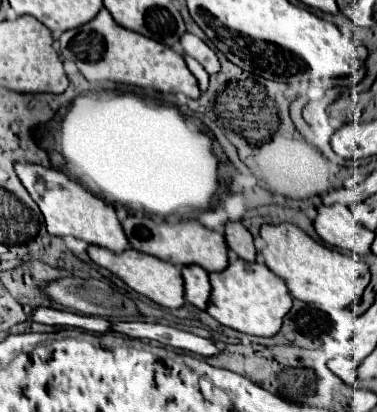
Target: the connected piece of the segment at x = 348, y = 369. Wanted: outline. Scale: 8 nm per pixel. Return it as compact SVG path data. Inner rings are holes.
M338 356L338 358L332 358L328 360L328 368L346 384L350 386L356 386L356 376L354 376L354 370L356 370L356 362L352 358L344 358L344 356Z

